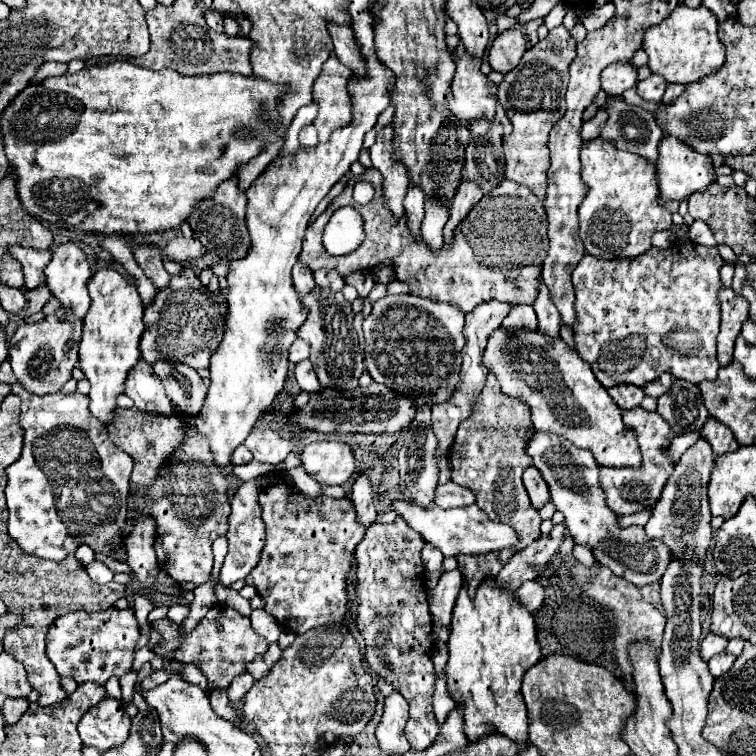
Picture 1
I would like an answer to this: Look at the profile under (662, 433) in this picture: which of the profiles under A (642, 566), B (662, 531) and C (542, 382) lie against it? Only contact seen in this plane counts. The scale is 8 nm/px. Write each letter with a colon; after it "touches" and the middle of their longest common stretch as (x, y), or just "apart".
A: touches (604, 494)
B: touches (665, 484)
C: touches (637, 445)

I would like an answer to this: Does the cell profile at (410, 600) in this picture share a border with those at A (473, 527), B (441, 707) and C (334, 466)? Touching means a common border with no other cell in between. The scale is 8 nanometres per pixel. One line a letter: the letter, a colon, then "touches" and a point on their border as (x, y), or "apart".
A: touches (412, 528)
B: touches (432, 701)
C: apart

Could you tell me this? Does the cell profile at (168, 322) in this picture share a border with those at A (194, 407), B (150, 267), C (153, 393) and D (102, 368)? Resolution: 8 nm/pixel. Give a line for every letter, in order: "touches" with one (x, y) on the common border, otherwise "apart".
A: touches (175, 361)
B: touches (168, 285)
C: touches (146, 361)
D: touches (143, 331)

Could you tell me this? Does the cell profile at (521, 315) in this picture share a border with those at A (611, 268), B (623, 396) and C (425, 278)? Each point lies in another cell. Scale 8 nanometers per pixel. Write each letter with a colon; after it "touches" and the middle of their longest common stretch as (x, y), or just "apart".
A: apart
B: apart
C: touches (522, 304)

